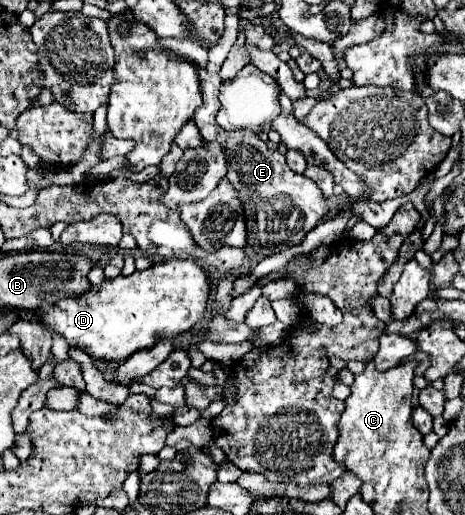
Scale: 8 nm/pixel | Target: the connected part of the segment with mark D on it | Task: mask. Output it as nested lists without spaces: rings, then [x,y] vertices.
[[[169,260],[163,264],[153,264],[143,272],[133,272],[131,276],[105,278],[103,284],[91,286],[87,296],[79,300],[59,300],[55,308],[39,308],[37,314],[43,326],[59,332],[69,346],[81,348],[95,360],[105,362],[123,362],[141,348],[149,348],[161,338],[175,338],[185,330],[191,330],[195,324],[203,322],[203,312],[207,296],[211,292],[211,276],[191,260]]]

